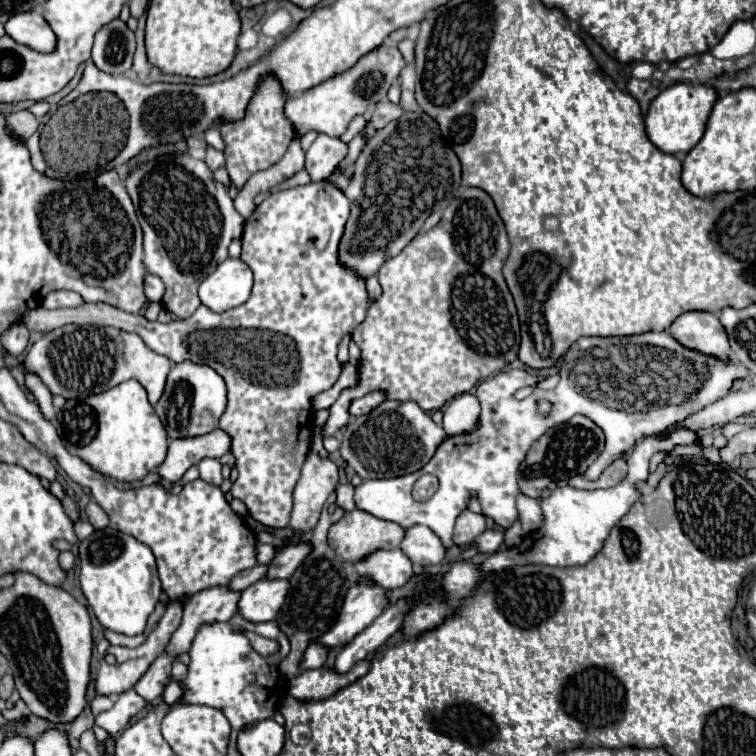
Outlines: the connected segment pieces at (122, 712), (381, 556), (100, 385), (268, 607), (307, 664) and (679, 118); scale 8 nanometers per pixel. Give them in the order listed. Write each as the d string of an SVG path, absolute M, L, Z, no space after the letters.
M127 690L117 696L117 700L113 702L113 708L95 716L95 724L101 726L107 734L117 736L129 724L129 720L145 706L147 706L145 700L135 690Z
M401 548L393 550L377 550L369 558L355 564L355 570L361 578L371 578L387 590L395 590L405 586L413 578L413 564L403 554Z
M69 324L39 338L23 358L23 368L27 374L39 376L51 394L59 394L63 398L87 398L125 380L137 380L145 386L149 402L155 406L163 394L171 360L147 348L137 334L107 326Z
M261 578L241 592L239 612L251 622L273 620L289 592L289 580Z
M316 642L312 643L305 651L303 660L300 664L301 670L322 667L325 664L330 651L331 649L325 647L322 644Z
M677 82L663 90L649 106L645 126L649 140L667 154L677 152L689 152L703 136L705 124L709 118L709 112L717 100L717 90L705 84L689 84L689 82Z

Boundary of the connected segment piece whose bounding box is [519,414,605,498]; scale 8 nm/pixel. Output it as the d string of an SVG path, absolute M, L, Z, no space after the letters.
M575 414L565 424L559 424L555 428L547 430L539 438L539 442L535 442L535 446L531 446L531 450L527 452L525 460L519 466L521 492L531 498L541 498L541 492L551 482L561 480L561 468L563 468L563 482L571 480L573 476L585 474L587 466L591 466L591 462L603 452L603 446L605 446L605 438L603 438L603 432L599 430L599 426L595 426L595 422L583 414Z

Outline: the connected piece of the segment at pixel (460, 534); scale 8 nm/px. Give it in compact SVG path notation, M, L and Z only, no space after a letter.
M461 512L455 522L455 532L453 532L453 542L457 546L467 546L471 544L483 530L487 528L487 518L483 514L475 512Z

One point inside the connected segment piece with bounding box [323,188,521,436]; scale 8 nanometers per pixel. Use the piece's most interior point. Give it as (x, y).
(446, 321)

